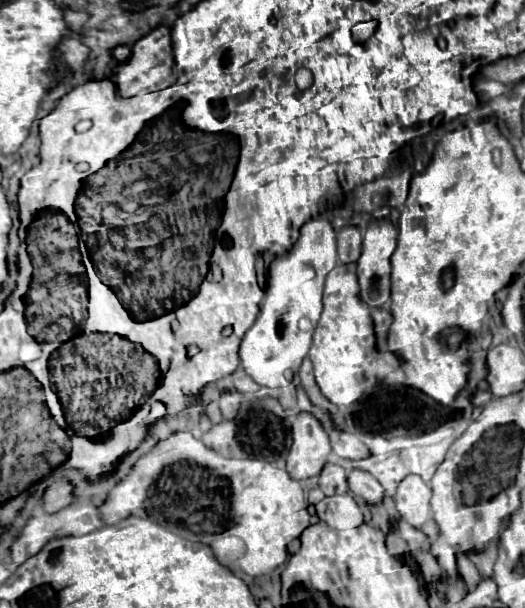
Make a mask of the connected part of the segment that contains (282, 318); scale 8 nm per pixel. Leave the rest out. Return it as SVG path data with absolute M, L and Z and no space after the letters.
M324 218L308 220L300 228L300 238L294 242L294 246L284 256L276 256L272 260L272 264L268 268L268 276L266 276L266 290L264 290L264 300L260 304L260 314L240 344L240 366L244 368L246 374L250 374L254 378L254 382L258 386L282 388L292 382L294 372L300 368L300 364L306 358L310 344L312 344L312 330L302 330L300 320L308 318L308 320L318 322L318 318L322 314L324 280L336 264L338 264L336 230L334 230L332 222L324 220Z

